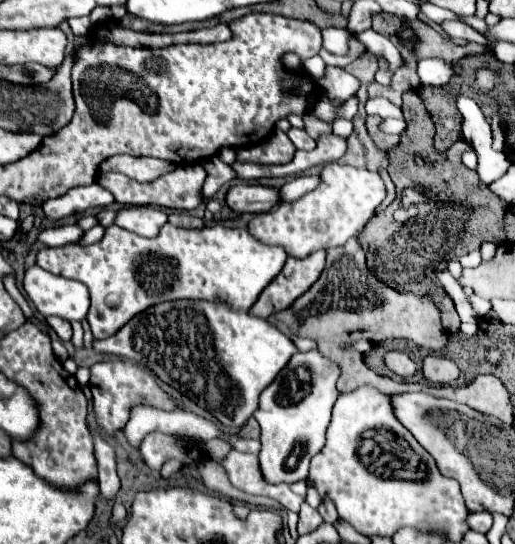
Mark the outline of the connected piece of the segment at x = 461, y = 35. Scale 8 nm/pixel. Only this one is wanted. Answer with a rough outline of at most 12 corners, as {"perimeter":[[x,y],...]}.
{"perimeter":[[444,21],[452,39],[492,45],[484,35],[462,21]]}

